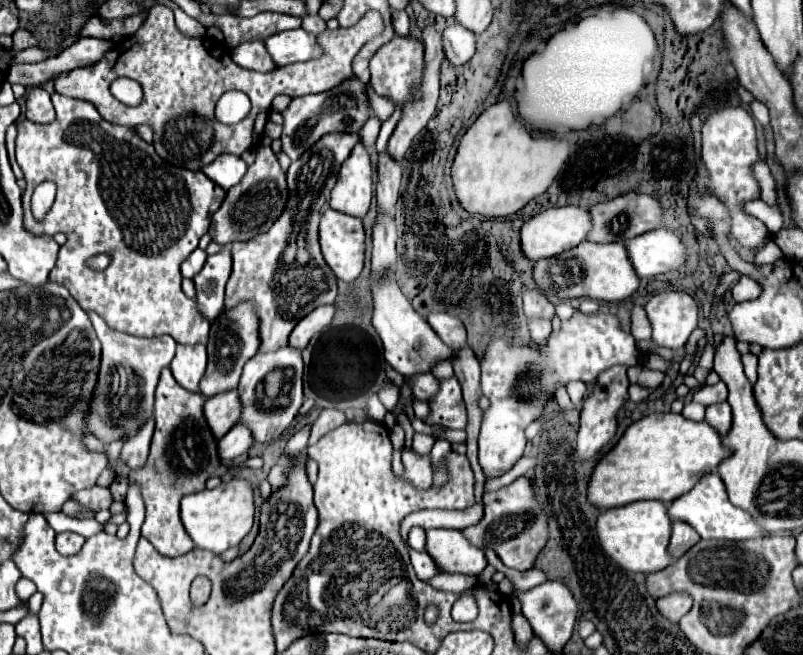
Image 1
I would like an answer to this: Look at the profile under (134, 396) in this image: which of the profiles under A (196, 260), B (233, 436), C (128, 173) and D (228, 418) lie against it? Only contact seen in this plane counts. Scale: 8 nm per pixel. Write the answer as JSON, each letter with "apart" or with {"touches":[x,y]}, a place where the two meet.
{"A":"apart","B":"apart","C":{"touches":[130,333]},"D":"apart"}

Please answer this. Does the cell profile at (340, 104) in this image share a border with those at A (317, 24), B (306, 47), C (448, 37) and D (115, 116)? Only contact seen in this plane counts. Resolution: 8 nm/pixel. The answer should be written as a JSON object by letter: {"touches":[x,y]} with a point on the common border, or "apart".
{"A":"apart","B":"apart","C":"apart","D":{"touches":[324,91]}}

